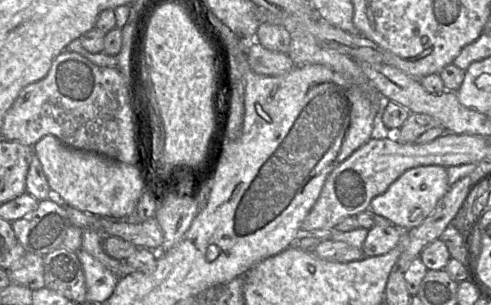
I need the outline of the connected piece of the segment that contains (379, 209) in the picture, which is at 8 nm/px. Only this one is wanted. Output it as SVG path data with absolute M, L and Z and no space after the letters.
M440 165L417 166L405 171L384 193L373 198L369 209L388 219L400 230L408 231L422 224L449 188L445 167Z

